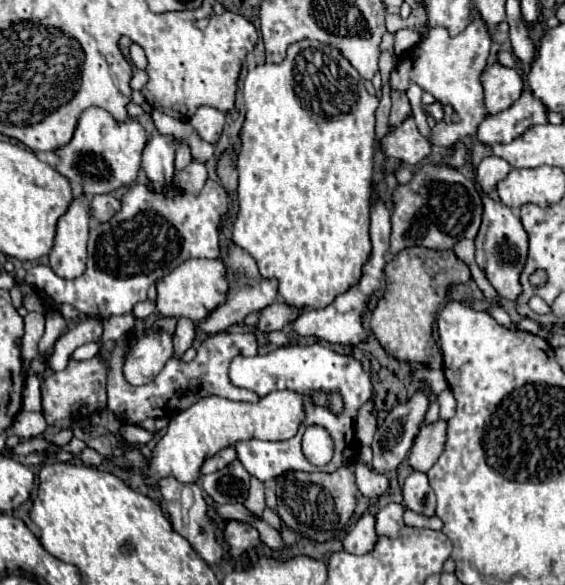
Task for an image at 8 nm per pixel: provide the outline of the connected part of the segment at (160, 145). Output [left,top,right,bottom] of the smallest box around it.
[143,136,175,192]

